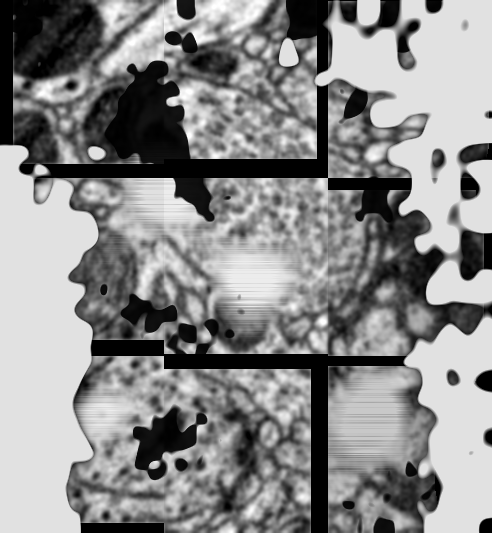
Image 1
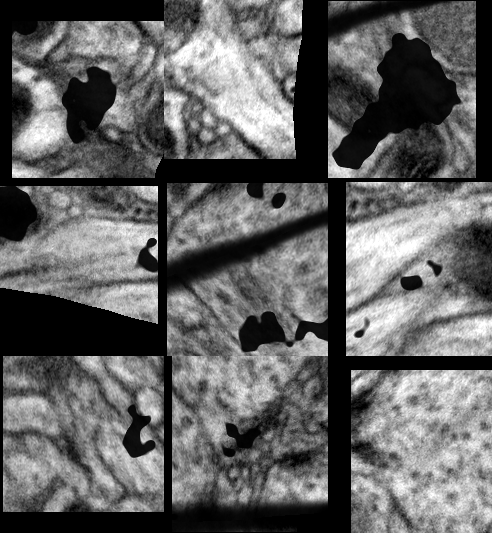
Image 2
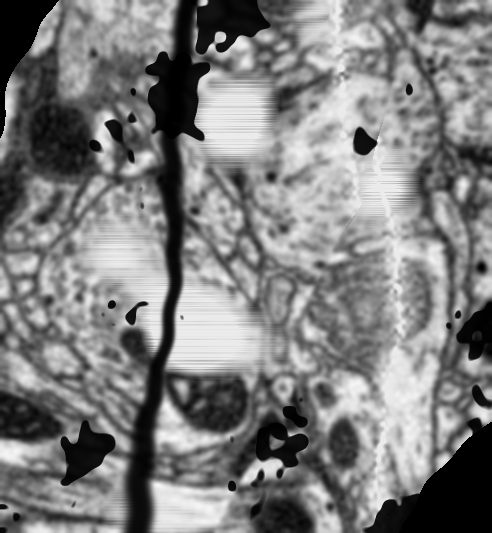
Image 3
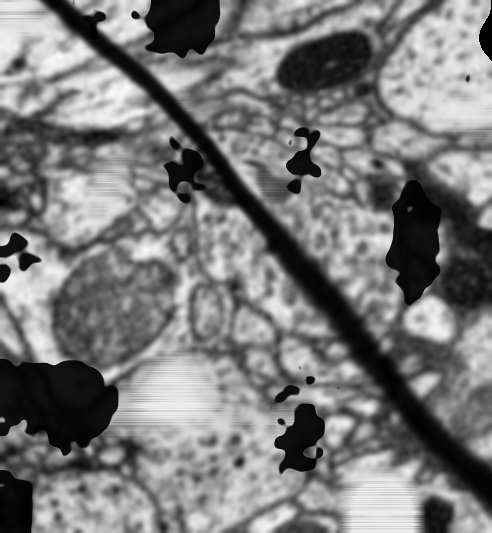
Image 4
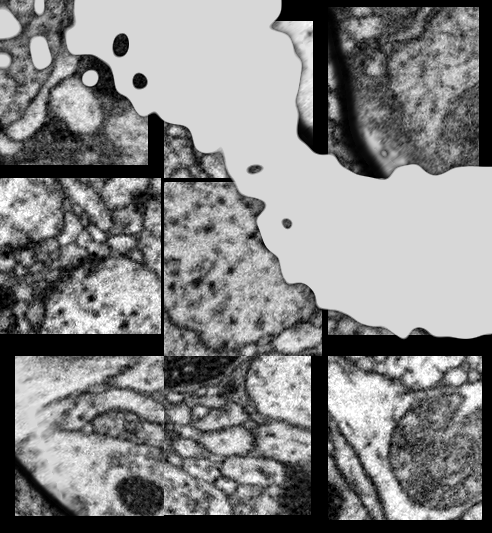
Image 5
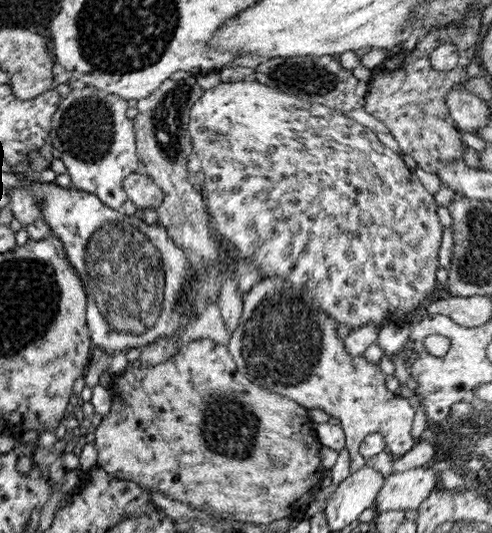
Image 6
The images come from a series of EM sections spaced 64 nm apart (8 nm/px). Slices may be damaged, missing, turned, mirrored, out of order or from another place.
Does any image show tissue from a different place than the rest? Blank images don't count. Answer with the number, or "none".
none

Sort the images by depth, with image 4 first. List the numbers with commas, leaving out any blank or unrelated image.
4, 5, 3, 2, 1, 6

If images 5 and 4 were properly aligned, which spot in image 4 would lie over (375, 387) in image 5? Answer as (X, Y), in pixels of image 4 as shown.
(37, 246)

